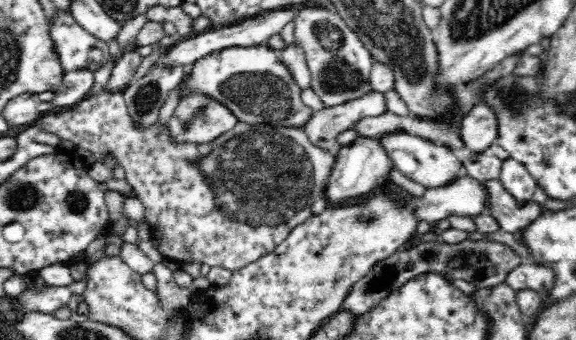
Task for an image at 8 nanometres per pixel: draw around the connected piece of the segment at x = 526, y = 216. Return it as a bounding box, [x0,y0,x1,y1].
[485,180,544,233]

